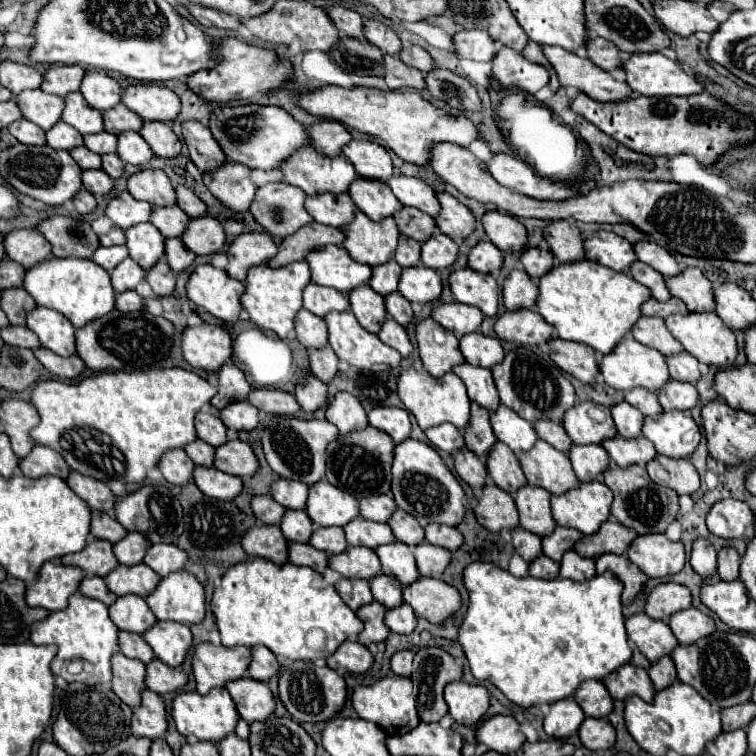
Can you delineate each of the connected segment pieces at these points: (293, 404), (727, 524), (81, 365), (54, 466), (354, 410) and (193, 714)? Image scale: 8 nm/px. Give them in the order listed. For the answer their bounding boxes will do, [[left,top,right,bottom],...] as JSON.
[[247,388,301,416],[707,500,753,538],[33,348,85,378],[19,444,69,478],[325,392,369,434],[171,688,239,742]]

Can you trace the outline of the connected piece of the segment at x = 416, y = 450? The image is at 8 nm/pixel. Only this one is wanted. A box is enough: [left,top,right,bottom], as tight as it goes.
[391,438,465,526]

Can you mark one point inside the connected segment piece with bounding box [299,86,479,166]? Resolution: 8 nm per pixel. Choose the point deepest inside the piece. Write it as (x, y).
(409, 124)

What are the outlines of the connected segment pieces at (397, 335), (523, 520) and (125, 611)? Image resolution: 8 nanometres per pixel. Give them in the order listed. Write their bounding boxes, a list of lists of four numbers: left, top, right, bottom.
[[377,316,413,356],[515,486,555,536],[109,594,157,634]]

